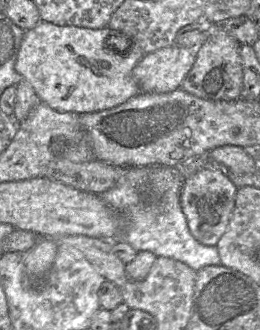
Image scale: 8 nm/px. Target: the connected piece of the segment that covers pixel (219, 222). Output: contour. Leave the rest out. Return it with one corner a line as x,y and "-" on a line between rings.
203,168
183,183
180,191
180,204
192,236
201,244
216,246
227,229
235,207
237,187
223,169

